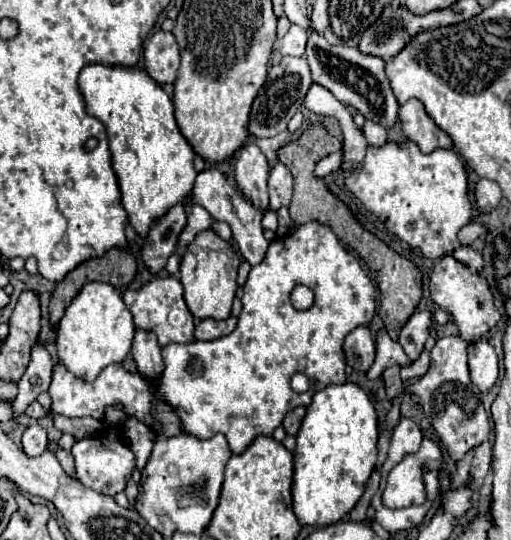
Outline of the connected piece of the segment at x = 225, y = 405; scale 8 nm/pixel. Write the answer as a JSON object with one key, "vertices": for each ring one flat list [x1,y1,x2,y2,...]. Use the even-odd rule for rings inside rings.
{"vertices":[[307,222,297,226,295,232,281,236,269,244,265,260,259,266,253,266,243,290,243,310,239,314,237,328,231,334,211,342,197,340,191,344,167,344,161,350,165,362,163,376,153,384,139,372,127,372,121,364,109,364,93,384,75,378,63,364,57,364,49,386,49,394,53,398,51,410,67,418,93,416,101,420,105,406,121,402,127,414,137,416,141,422,153,428,157,422,151,416,151,400,159,396,175,408,187,434,193,434,197,438,213,438,221,432,225,434,233,454,241,454,257,436,271,436,273,430,281,426,289,410,297,406,309,406,315,392,329,384,345,382,343,340,355,326,371,322,375,314,375,288,361,268,359,260,339,244,331,228,317,222],[299,284,305,284,315,292,315,304,303,312,295,310,289,298,293,288],[297,372,305,374,311,380,309,390,303,394,297,394,291,388,291,376]]}

